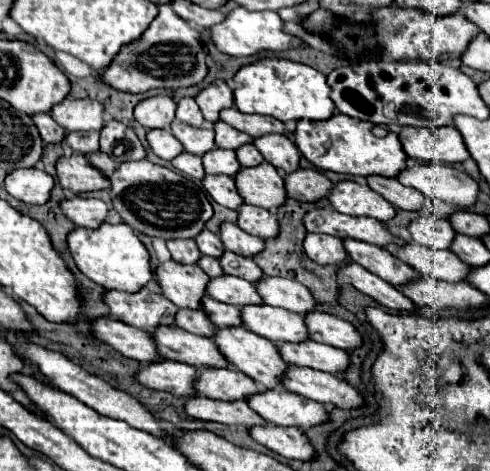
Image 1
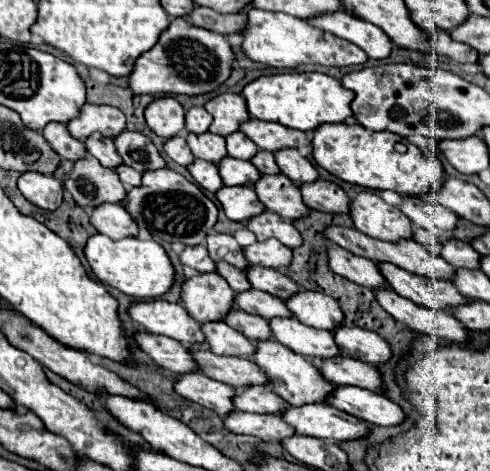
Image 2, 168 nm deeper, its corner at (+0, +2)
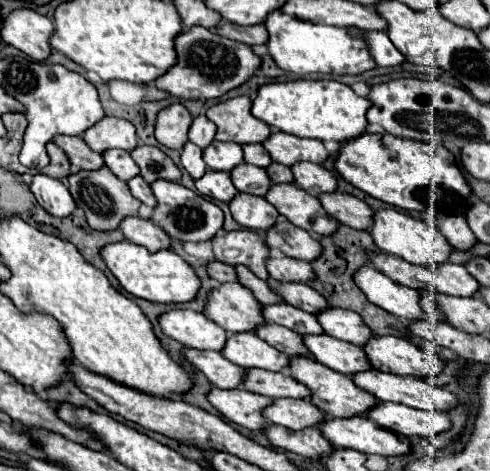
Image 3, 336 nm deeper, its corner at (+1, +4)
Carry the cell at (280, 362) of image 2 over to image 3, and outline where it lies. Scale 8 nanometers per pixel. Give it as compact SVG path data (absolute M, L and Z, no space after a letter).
M291 358L291 376L299 382L303 382L307 388L311 388L313 396L311 402L319 404L319 410L327 412L327 416L331 418L351 418L351 416L363 416L367 414L371 408L375 408L379 404L379 400L365 392L363 388L355 386L355 382L349 376L337 374L335 370L315 362L313 358Z

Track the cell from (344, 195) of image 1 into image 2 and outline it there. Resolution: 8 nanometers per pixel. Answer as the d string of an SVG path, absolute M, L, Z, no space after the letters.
M362 190L354 200L350 200L350 216L354 226L372 238L412 238L408 216L396 210L394 206L386 204L380 196L376 196L370 190Z

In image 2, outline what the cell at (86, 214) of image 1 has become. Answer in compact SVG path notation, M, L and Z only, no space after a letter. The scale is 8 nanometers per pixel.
M100 204L90 214L90 224L112 240L120 240L126 236L136 236L138 226L132 222L132 216L124 210L122 204Z

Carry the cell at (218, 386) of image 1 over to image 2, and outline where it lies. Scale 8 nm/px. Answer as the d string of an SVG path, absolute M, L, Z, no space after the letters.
M244 386L236 388L236 394L232 396L232 404L236 410L242 412L260 412L260 414L278 414L278 410L284 410L284 400L276 396L268 386Z

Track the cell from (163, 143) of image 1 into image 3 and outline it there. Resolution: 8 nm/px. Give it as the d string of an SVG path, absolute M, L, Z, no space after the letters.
M187 142L183 146L183 154L181 154L181 164L183 168L189 172L189 176L193 180L201 178L205 172L207 172L207 166L203 162L203 152L193 144L193 142Z

